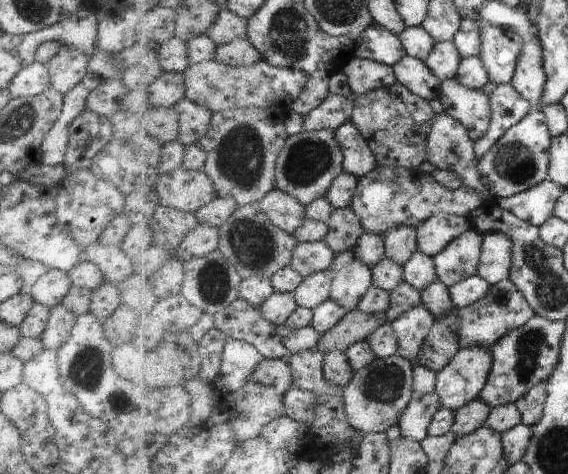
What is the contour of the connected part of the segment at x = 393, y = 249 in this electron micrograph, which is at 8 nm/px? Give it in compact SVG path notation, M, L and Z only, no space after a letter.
M401 226L386 236L386 256L405 266L420 250L418 227Z

